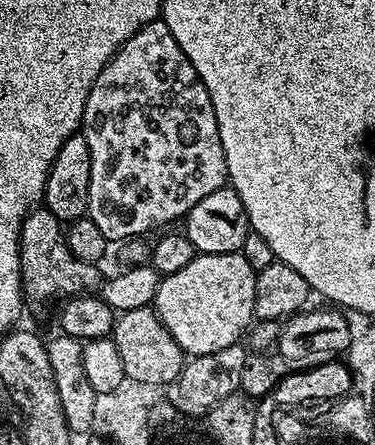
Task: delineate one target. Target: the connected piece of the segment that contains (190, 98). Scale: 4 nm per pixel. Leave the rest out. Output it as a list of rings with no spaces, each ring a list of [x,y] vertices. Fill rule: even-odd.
[[[158,18],[158,19],[156,19],[156,20],[152,20],[152,22],[150,22],[150,23],[149,23],[149,24],[148,24],[148,25],[147,25],[147,26],[143,26],[143,27],[142,27],[142,28],[140,28],[140,29],[139,29],[139,30],[138,30],[138,31],[137,31],[137,33],[135,33],[135,34],[134,34],[134,36],[132,36],[132,37],[131,37],[131,38],[127,38],[127,42],[126,42],[126,43],[125,43],[125,44],[124,44],[124,45],[123,45],[123,47],[121,47],[121,49],[120,49],[120,50],[118,50],[118,51],[117,51],[117,53],[116,53],[116,54],[115,54],[115,55],[113,55],[113,56],[112,56],[112,57],[111,57],[111,59],[110,59],[110,60],[109,60],[109,61],[108,61],[108,62],[107,62],[107,66],[103,66],[103,70],[102,70],[102,71],[101,71],[101,73],[100,73],[100,74],[99,74],[99,78],[95,78],[95,86],[91,86],[91,94],[90,94],[90,95],[89,95],[89,97],[88,97],[88,98],[87,98],[87,106],[86,106],[86,107],[85,107],[85,113],[84,113],[84,114],[83,114],[83,118],[82,118],[82,119],[81,119],[81,126],[80,126],[80,129],[79,129],[79,132],[80,132],[80,134],[81,134],[81,135],[82,135],[82,136],[85,136],[85,138],[86,138],[86,142],[87,142],[87,146],[89,146],[89,147],[90,147],[90,156],[91,156],[91,164],[90,164],[90,194],[89,194],[89,209],[88,209],[88,213],[87,213],[87,216],[88,216],[88,217],[89,217],[89,218],[90,218],[90,219],[92,219],[92,220],[93,220],[93,222],[94,222],[94,224],[95,224],[95,225],[97,225],[97,226],[99,226],[99,231],[100,231],[100,233],[101,233],[101,234],[103,234],[103,235],[104,235],[104,236],[105,236],[105,237],[106,237],[106,239],[107,239],[107,240],[108,240],[108,241],[109,241],[109,242],[115,242],[115,240],[125,240],[125,239],[127,239],[127,238],[128,238],[128,236],[141,236],[141,235],[143,235],[143,234],[144,234],[144,232],[149,232],[149,231],[151,231],[151,230],[152,230],[152,228],[161,228],[161,227],[162,227],[162,228],[161,228],[161,229],[164,229],[164,228],[165,228],[165,227],[166,227],[166,226],[169,226],[169,225],[165,225],[165,226],[164,226],[164,224],[169,224],[169,223],[171,223],[171,222],[172,222],[172,220],[177,220],[177,221],[180,221],[180,220],[181,220],[181,219],[182,219],[182,218],[183,218],[183,217],[184,217],[184,216],[185,216],[185,215],[186,215],[186,214],[188,214],[188,212],[190,212],[190,210],[191,210],[191,209],[192,209],[192,208],[193,208],[193,207],[194,207],[194,206],[195,206],[195,202],[199,202],[199,201],[200,201],[200,200],[202,200],[202,199],[203,199],[203,198],[207,198],[207,194],[211,194],[211,193],[212,193],[212,192],[214,192],[214,191],[215,191],[215,190],[219,190],[219,189],[220,189],[220,188],[223,188],[223,187],[226,187],[226,184],[227,184],[227,173],[226,173],[226,170],[225,170],[225,155],[224,155],[224,154],[223,154],[223,142],[219,142],[219,126],[218,126],[218,125],[217,125],[217,123],[216,123],[216,122],[215,122],[215,110],[214,110],[214,109],[213,109],[213,107],[212,107],[212,106],[211,106],[211,98],[210,98],[210,97],[209,97],[209,95],[208,95],[208,94],[207,94],[207,90],[206,90],[206,89],[205,89],[205,87],[204,87],[204,86],[203,86],[203,82],[202,82],[202,81],[201,81],[201,79],[200,79],[200,78],[199,78],[199,74],[198,74],[198,73],[197,73],[197,71],[196,71],[196,70],[195,70],[195,66],[191,66],[191,62],[190,62],[190,61],[189,61],[189,59],[188,59],[188,58],[187,58],[187,54],[183,54],[183,50],[182,50],[182,49],[181,49],[181,47],[180,47],[180,46],[179,46],[179,42],[175,42],[175,34],[171,34],[171,30],[170,30],[170,29],[169,29],[169,28],[168,28],[168,26],[166,26],[166,25],[165,25],[165,21],[164,21],[164,19],[161,19],[161,18]]]

